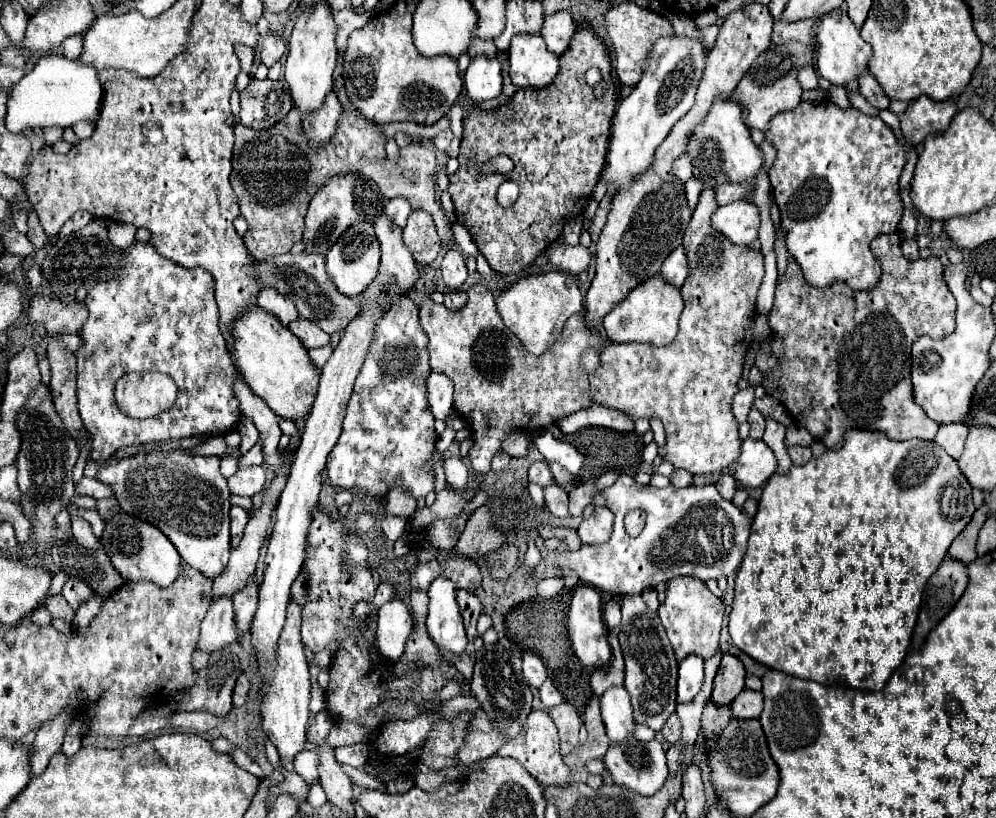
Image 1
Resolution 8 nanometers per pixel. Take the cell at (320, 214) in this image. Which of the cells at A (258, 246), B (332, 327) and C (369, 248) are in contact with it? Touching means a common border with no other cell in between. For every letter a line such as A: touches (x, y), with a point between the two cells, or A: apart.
A: touches (315, 192)
B: touches (314, 253)
C: touches (346, 229)

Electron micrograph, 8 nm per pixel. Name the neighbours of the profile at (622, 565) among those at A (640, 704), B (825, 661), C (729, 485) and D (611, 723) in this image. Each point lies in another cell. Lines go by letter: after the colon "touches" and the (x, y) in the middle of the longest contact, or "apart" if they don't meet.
A: touches (630, 595)
B: touches (746, 545)
C: touches (721, 495)
D: apart

